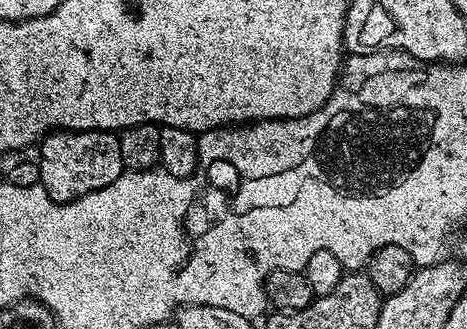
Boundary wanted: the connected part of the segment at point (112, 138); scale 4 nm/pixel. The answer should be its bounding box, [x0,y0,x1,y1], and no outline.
[39,129,125,201]

